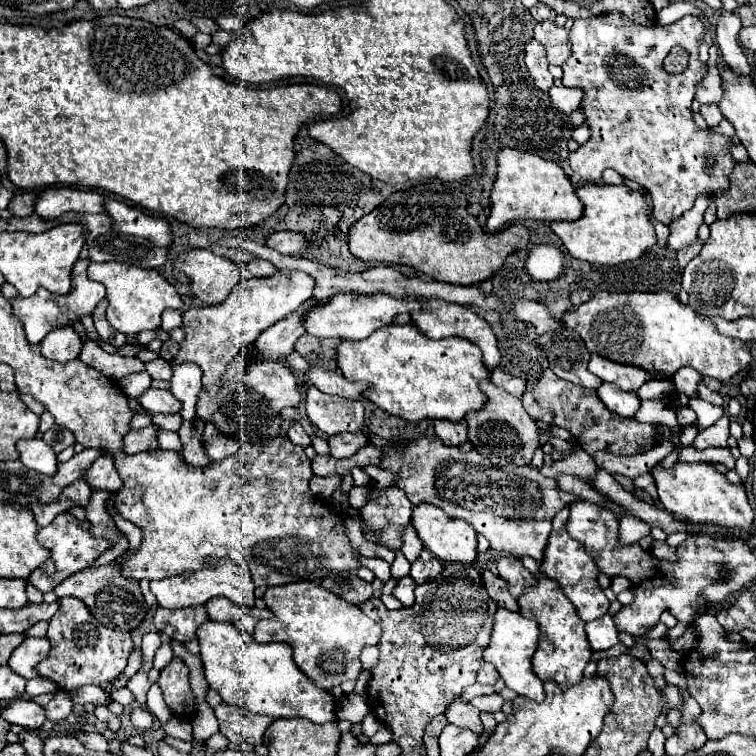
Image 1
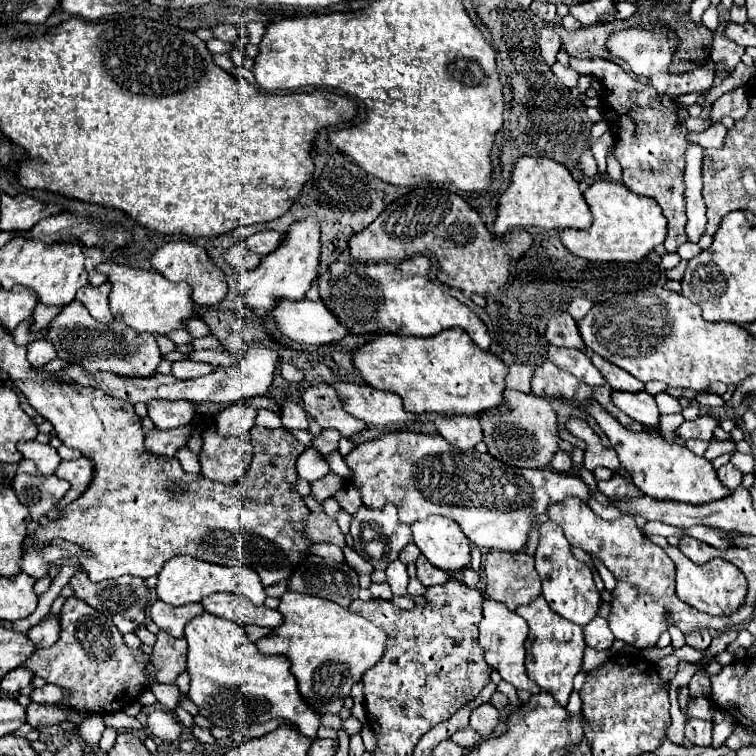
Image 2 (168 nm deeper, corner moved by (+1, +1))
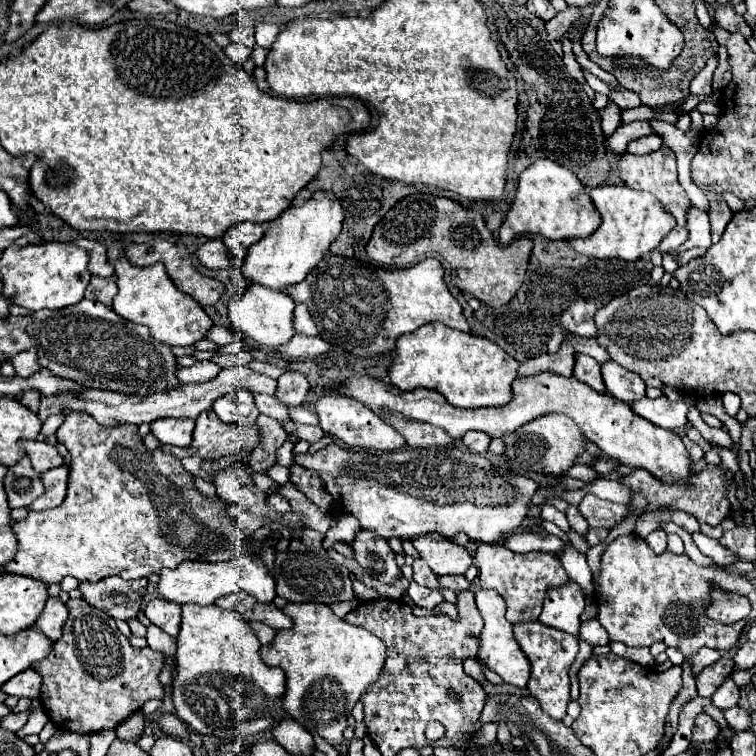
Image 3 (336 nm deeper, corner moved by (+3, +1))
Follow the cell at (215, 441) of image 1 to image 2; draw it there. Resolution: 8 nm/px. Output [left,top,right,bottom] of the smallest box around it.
[216,400,256,436]

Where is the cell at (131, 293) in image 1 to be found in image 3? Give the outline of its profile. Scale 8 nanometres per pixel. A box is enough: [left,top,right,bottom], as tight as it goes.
[112,258,214,346]

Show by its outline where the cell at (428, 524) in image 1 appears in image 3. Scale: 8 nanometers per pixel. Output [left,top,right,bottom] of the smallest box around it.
[412,534,472,576]

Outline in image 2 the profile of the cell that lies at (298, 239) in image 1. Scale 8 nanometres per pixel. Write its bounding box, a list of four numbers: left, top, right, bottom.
[244,230,282,256]

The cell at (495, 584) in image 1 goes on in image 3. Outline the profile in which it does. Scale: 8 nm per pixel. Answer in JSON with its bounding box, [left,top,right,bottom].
[440,576,470,594]

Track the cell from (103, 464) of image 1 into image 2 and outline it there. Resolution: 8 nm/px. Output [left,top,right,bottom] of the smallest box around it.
[56,456,94,508]

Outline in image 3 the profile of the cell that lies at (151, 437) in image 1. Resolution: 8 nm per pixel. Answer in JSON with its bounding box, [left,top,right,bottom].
[162,412,260,460]

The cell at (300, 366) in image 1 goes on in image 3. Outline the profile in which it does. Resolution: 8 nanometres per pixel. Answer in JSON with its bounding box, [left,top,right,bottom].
[278,372,310,406]

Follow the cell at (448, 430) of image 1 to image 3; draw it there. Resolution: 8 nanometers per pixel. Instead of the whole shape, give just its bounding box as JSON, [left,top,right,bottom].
[462,432,490,454]

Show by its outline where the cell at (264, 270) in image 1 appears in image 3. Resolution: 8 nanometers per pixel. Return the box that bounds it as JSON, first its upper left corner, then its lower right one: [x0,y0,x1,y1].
[196,240,230,268]

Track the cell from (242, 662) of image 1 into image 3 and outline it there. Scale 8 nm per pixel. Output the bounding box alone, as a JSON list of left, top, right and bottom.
[172,604,286,742]

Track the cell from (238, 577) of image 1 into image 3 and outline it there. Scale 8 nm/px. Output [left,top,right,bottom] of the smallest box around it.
[158,554,276,606]

